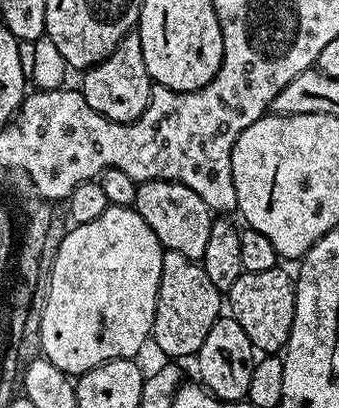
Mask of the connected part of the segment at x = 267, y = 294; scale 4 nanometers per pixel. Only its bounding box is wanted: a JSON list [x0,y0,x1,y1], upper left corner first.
[227,266,295,354]

